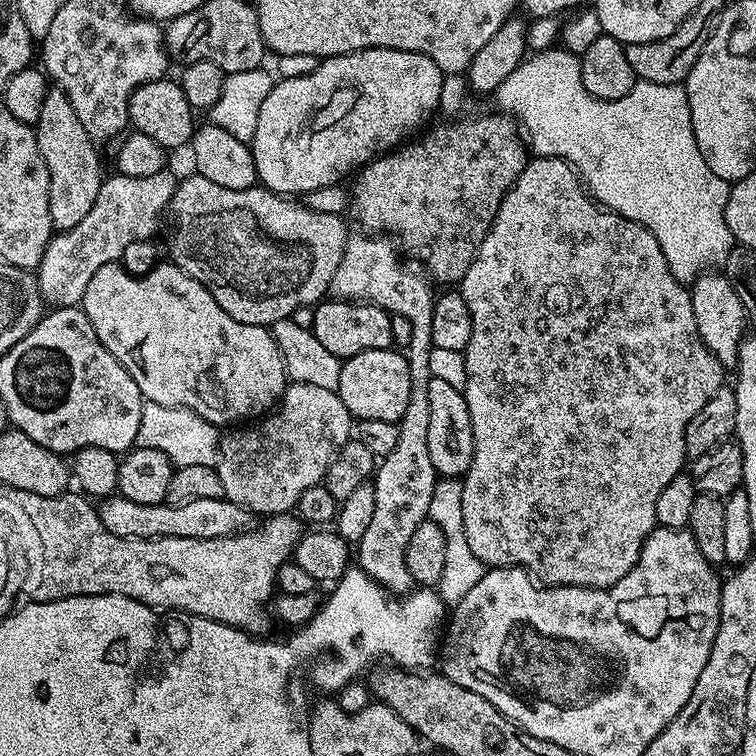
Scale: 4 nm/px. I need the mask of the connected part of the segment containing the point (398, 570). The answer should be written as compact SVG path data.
M359 234L353 235L344 247L342 262L338 262L338 270L334 270L334 278L330 289L331 295L338 300L350 300L361 304L373 304L392 316L410 318L412 323L412 342L410 345L410 402L406 402L406 414L396 424L398 430L398 442L394 450L386 454L378 464L371 481L374 486L374 514L370 518L370 526L366 526L366 534L358 541L354 556L358 559L360 567L372 581L380 585L385 592L399 598L413 591L414 581L410 570L406 566L406 554L410 546L410 538L414 538L414 530L423 520L428 519L430 510L430 498L434 498L434 486L438 474L434 470L434 462L430 462L430 446L426 446L426 433L430 430L430 390L428 382L432 379L430 370L430 349L432 346L432 319L434 318L434 306L436 296L432 292L433 285L423 275L411 272L400 261L401 253L397 245L384 234Z

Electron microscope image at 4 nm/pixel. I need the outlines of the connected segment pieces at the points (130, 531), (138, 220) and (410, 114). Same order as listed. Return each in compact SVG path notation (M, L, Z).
M113 494L99 501L102 526L118 538L153 540L154 538L226 538L245 531L253 523L253 513L224 498L194 498L163 504L130 502L130 498Z
M165 170L158 174L150 174L149 177L131 177L120 173L112 174L101 183L94 205L90 208L86 218L78 222L65 232L56 232L51 242L46 246L42 254L42 262L39 268L35 269L36 281L40 287L40 297L44 299L49 309L53 308L74 308L83 301L86 294L86 286L90 286L90 278L102 270L102 266L117 263L120 255L127 250L131 244L139 240L148 240L156 232L156 227L161 227L162 217L165 215L170 198L174 194L178 183L178 176L171 170Z
M363 48L357 52L347 52L341 56L321 59L316 69L308 74L302 74L301 77L277 79L272 85L270 94L266 94L262 102L262 110L258 110L258 130L254 130L254 138L250 141L259 183L277 194L296 194L292 192L307 194L314 190L322 190L322 186L341 183L345 179L343 176L351 177L353 173L369 164L377 156L385 155L409 138L415 137L429 123L427 120L431 118L432 111L435 113L439 109L445 75L446 73L438 66L438 62L434 62L434 58L426 58L426 54L393 48Z

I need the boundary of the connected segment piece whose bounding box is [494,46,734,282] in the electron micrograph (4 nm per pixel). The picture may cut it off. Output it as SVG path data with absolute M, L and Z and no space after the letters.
M553 46L546 52L529 55L524 63L516 67L514 74L510 74L510 78L506 78L506 82L502 82L502 86L496 88L494 99L496 99L496 104L500 107L497 109L501 113L511 113L514 117L526 137L527 147L533 157L562 158L576 169L589 196L594 197L600 204L605 204L610 210L622 214L622 218L630 218L630 222L638 222L642 226L646 226L646 230L650 230L650 234L654 234L654 238L658 238L658 246L662 246L662 254L666 254L666 266L670 266L670 274L674 274L674 278L678 278L682 282L691 282L706 271L719 269L726 262L726 258L732 253L734 247L730 226L726 226L726 198L730 184L729 181L718 178L718 174L714 174L714 170L710 170L710 166L706 166L706 158L702 158L702 150L698 150L698 142L694 138L694 126L690 118L690 102L683 84L637 82L630 90L630 94L626 94L620 100L599 100L586 90L586 86L582 86L580 56L576 54L571 56L570 53L563 52L560 46Z

